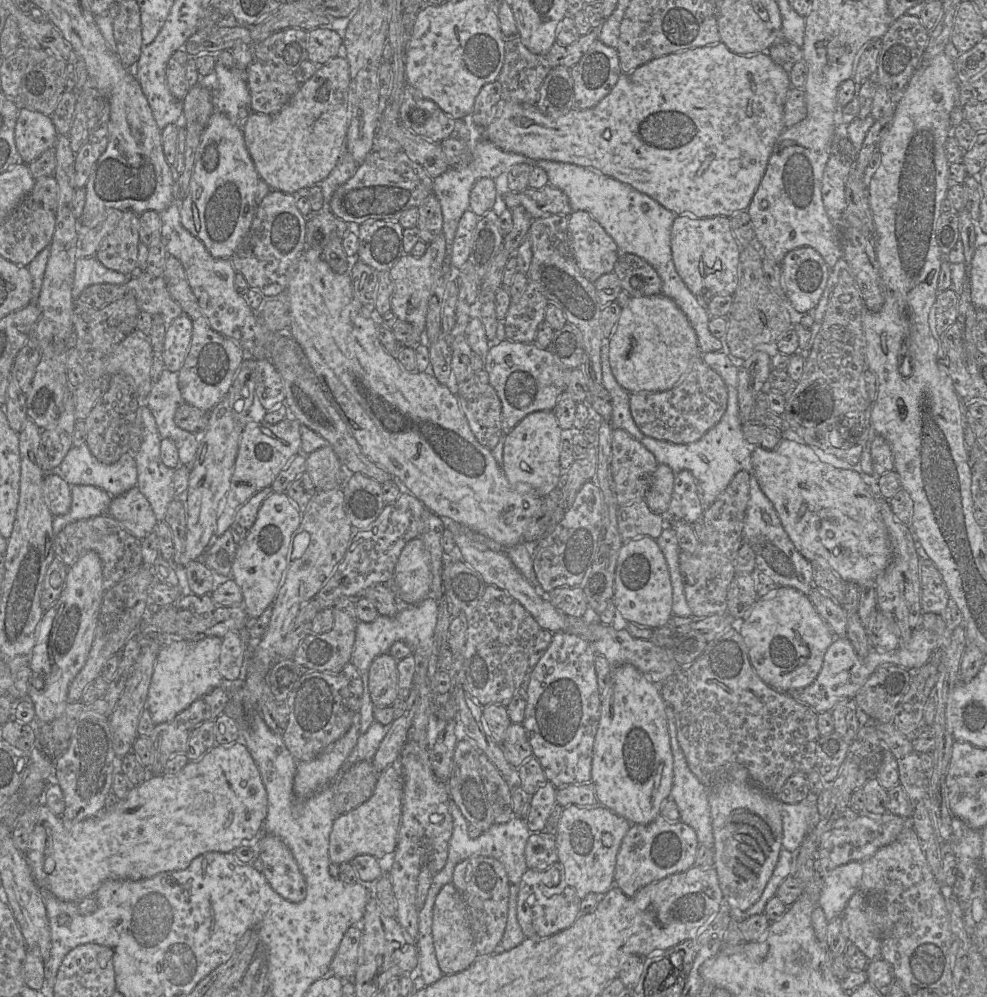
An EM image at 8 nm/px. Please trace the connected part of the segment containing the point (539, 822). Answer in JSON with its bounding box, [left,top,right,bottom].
[524,782,558,833]

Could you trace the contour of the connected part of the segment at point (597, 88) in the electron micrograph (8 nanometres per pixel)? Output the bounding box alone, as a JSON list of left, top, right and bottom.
[569,39,622,110]

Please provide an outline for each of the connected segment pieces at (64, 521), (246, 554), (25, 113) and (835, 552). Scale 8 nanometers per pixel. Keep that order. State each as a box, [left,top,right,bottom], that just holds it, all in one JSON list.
[[53,485,112,535],[231,492,301,620],[14,107,58,165],[751,438,891,587]]

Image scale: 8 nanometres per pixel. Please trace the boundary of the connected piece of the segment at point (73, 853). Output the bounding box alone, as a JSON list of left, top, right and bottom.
[25,740,267,902]

